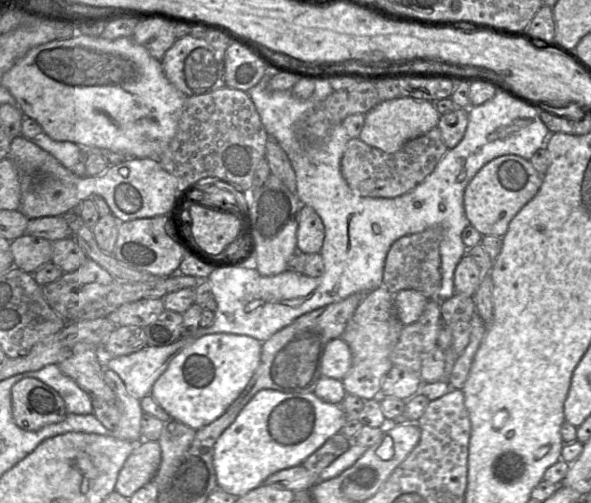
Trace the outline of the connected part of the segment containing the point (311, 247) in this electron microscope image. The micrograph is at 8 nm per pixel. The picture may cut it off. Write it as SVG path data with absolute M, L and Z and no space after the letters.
M302 205L297 230L297 251L304 254L320 253L324 241L324 225L317 212Z

